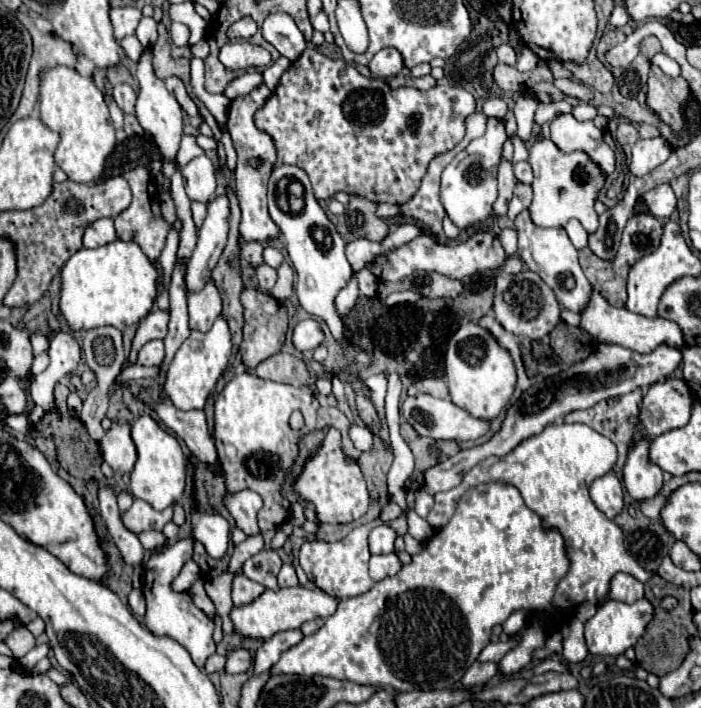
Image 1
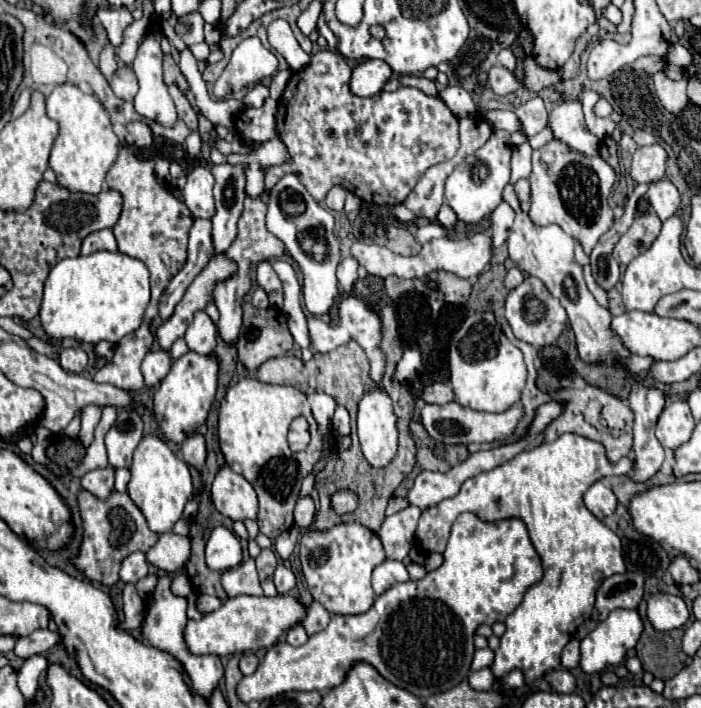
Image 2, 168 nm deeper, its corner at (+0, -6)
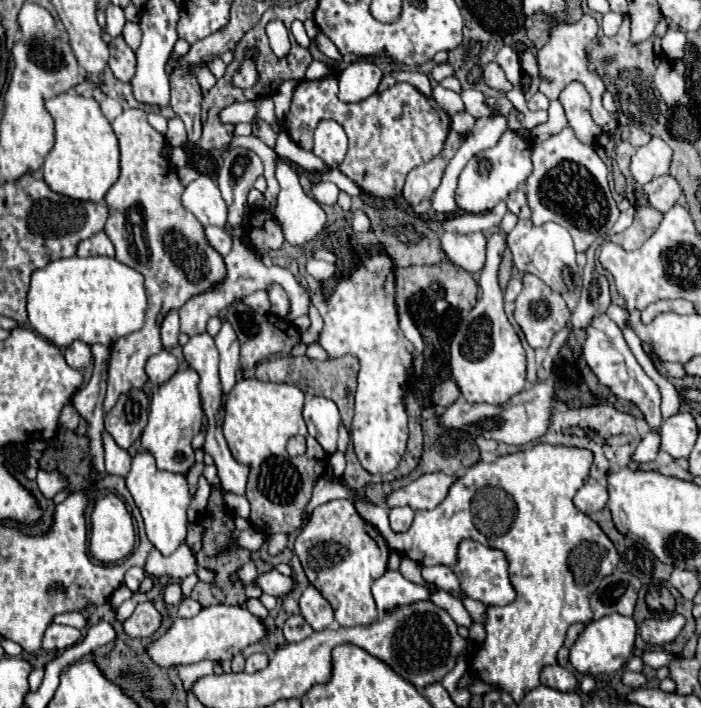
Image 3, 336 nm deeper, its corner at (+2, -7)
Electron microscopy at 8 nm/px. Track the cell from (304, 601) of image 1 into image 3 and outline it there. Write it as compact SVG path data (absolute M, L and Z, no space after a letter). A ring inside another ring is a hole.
M217 604L213 608L203 608L193 618L177 618L167 634L149 644L147 654L155 664L163 668L177 664L195 664L201 660L223 662L231 660L237 652L245 650L247 646L263 640L267 632L269 628L265 626L265 622L255 614L251 614L247 608Z

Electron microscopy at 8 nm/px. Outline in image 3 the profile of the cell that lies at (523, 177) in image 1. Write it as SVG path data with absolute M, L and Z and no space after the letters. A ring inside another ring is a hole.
M517 190L517 192L513 192L513 194L507 198L507 206L509 206L509 210L515 212L515 214L519 214L521 206L525 206L525 204L527 204L527 200L525 200L525 192L523 192L523 190Z

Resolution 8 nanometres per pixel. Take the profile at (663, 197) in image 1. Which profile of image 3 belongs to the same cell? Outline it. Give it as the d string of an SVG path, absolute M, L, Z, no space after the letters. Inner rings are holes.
M669 174L659 176L655 180L651 180L649 184L643 186L643 192L649 198L649 204L659 210L659 212L667 212L669 208L673 208L673 204L679 202L681 198L681 188L677 184L675 178L671 178Z

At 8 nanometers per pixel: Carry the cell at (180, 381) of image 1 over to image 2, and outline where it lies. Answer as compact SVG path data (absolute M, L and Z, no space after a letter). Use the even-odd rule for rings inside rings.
M189 351L173 363L171 373L161 381L161 387L153 397L153 415L167 441L181 445L187 439L187 435L191 435L199 425L207 421L207 413L211 409L217 389L217 369L219 363L215 355L203 357L195 355L193 351Z

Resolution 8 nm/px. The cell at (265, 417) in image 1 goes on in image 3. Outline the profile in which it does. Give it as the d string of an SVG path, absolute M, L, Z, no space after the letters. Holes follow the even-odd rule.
M245 378L233 386L225 402L223 436L239 464L249 466L247 500L251 504L251 518L263 522L251 522L251 526L267 536L283 532L291 534L299 530L301 512L311 498L317 476L325 470L327 454L313 436L307 434L303 422L303 392L293 384L261 382L257 378ZM305 434L307 454L289 460L285 444L291 436Z

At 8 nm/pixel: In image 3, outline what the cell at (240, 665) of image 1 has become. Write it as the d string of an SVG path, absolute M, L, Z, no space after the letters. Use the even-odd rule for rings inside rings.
M251 654L251 656L247 658L247 662L245 662L245 672L253 674L253 672L257 672L257 670L265 668L265 666L267 666L267 662L269 662L267 654Z

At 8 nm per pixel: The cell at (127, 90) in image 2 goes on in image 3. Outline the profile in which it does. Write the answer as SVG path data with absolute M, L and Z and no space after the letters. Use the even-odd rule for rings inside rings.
M123 36L113 38L109 46L109 68L117 80L129 84L135 76L135 52L123 42Z

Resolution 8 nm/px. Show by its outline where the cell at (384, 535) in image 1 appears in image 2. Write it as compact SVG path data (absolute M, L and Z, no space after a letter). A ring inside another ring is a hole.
M405 507L399 513L395 513L383 521L379 537L383 539L387 559L403 561L409 555L409 551L415 543L413 541L415 527L417 527L421 513L423 511L419 507Z

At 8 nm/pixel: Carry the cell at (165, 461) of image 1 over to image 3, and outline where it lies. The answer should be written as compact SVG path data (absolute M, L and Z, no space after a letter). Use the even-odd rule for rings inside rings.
M139 452L133 456L131 472L127 476L127 488L143 516L149 542L165 556L175 552L177 546L185 542L185 534L187 534L187 508L191 502L187 478L161 472L155 466L155 460L153 456L149 456L149 452Z

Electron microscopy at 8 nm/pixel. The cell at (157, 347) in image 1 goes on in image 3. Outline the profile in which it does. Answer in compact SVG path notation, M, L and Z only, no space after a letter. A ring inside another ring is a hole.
M167 350L151 356L145 364L145 372L153 386L161 386L163 382L167 382L175 374L175 370L177 370L177 358Z

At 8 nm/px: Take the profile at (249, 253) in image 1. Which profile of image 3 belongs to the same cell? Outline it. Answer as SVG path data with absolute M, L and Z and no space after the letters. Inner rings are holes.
M273 284L273 288L267 288L267 294L269 294L269 302L271 302L271 314L285 318L289 312L289 298L287 298L285 290L279 284Z

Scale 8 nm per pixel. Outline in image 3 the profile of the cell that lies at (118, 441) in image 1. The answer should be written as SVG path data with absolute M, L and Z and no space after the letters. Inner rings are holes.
M131 390L123 394L113 410L105 416L105 432L117 440L117 446L129 450L147 424L147 410L149 398L143 390Z

